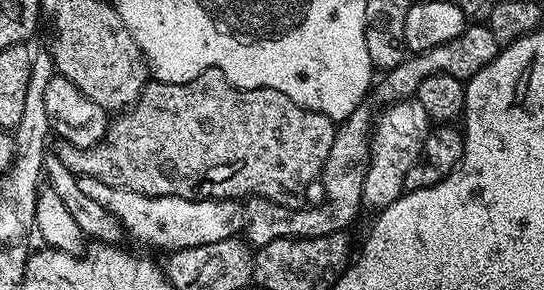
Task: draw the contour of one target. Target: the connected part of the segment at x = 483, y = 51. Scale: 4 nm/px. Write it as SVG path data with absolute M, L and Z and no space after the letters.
M471 23L457 35L457 39L451 39L449 43L443 43L441 47L433 47L424 53L408 56L397 67L393 67L386 74L387 93L391 99L414 98L417 87L429 75L444 73L453 75L458 81L466 82L468 77L477 75L481 67L485 67L498 55L501 46L497 39L493 39L493 31L483 23Z

